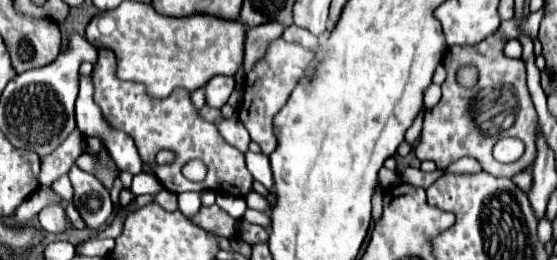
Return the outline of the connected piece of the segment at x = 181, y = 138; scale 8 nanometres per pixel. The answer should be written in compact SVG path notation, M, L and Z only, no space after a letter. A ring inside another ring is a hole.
M102 48L98 52L98 64L92 72L92 80L94 80L94 100L101 108L105 119L118 130L126 132L128 136L132 136L140 158L148 164L154 162L156 154L160 150L172 150L176 154L172 164L164 164L164 166L154 166L156 178L160 180L160 184L174 192L200 192L200 190L220 190L224 194L230 196L242 196L246 198L252 192L252 174L248 172L246 164L244 164L244 154L240 150L236 150L234 146L230 146L218 132L218 128L206 120L202 120L198 116L198 110L192 106L190 102L190 94L184 90L176 90L172 92L168 98L150 98L146 94L144 84L136 84L136 82L120 82L116 78L116 58L112 50ZM188 160L202 160L208 166L208 176L204 178L204 182L190 182L182 176L182 166Z

